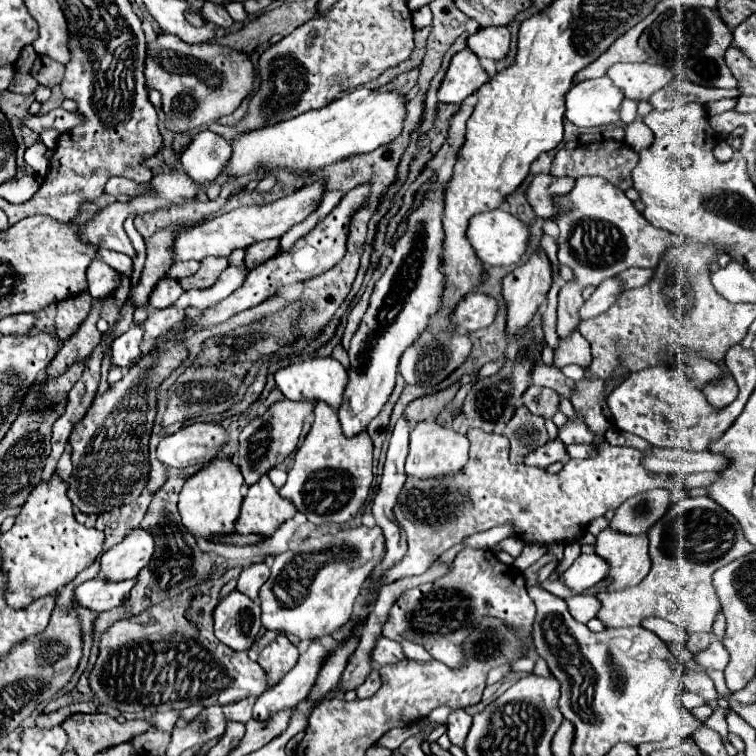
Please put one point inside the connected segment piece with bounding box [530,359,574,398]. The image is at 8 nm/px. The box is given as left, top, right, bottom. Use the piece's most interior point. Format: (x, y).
(542, 375)

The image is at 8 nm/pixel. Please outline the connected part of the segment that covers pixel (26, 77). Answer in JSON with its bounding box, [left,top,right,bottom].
[8,72,38,94]

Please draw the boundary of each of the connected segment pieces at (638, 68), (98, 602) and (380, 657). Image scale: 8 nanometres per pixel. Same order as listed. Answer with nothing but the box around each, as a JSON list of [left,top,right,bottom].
[[606,62,674,100],[74,578,136,612],[372,636,404,666]]

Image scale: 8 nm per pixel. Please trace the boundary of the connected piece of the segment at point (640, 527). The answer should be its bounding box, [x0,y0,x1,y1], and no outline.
[612,488,672,534]

